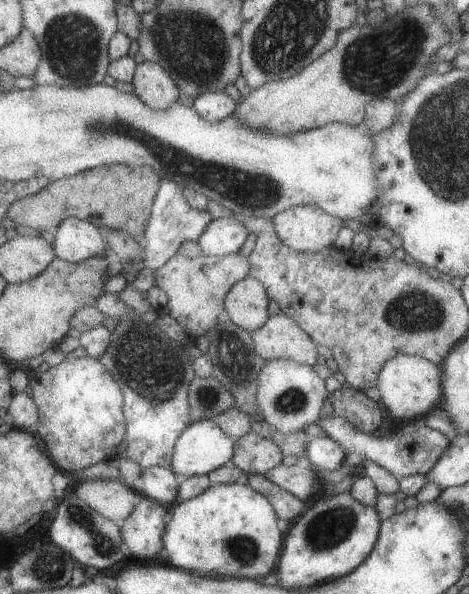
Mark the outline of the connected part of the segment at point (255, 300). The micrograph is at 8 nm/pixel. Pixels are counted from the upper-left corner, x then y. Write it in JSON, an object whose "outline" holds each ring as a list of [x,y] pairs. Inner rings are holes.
{"outline":[[[249,276],[234,284],[226,298],[229,318],[239,329],[250,333],[265,326],[267,321],[268,291],[265,285]]]}

